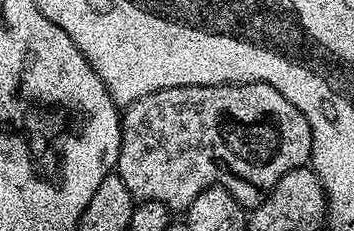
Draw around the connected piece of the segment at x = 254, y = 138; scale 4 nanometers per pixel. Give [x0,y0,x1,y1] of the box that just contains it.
[115,82,313,212]

